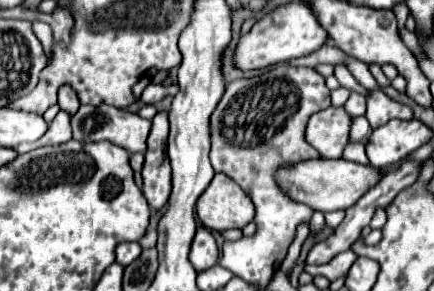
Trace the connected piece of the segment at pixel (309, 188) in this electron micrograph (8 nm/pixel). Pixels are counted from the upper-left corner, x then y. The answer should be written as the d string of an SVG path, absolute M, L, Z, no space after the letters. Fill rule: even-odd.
M306 159L296 165L284 165L276 169L276 183L286 191L296 203L304 203L314 211L346 211L354 205L372 185L380 181L380 171L376 167L364 167L346 159Z

